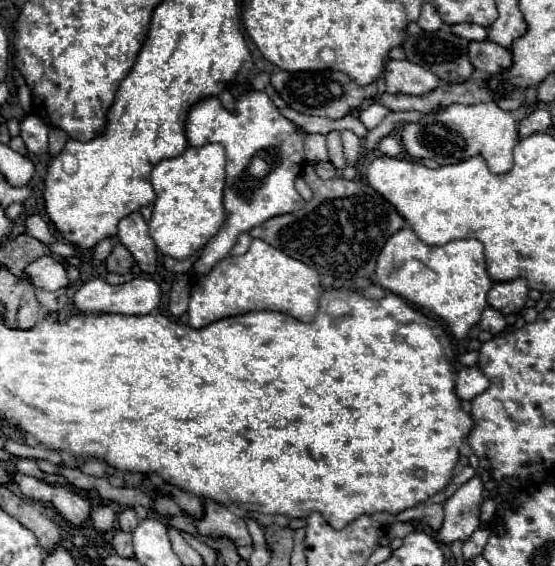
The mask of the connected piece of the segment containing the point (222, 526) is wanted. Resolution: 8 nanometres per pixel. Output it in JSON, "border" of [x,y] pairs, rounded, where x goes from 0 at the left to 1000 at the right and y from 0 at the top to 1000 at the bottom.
{"border":[[[369,882],[366,892],[369,892],[369,910],[366,917],[351,920],[351,931],[359,935],[362,945],[387,949],[387,952],[413,949],[427,963],[452,963],[452,945],[434,913],[427,913],[409,896],[384,889],[377,882]]]}

